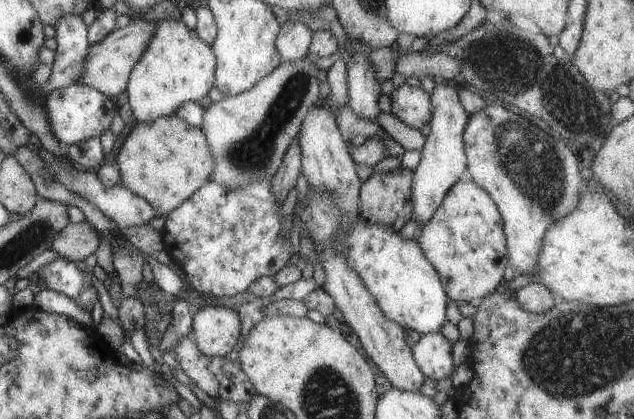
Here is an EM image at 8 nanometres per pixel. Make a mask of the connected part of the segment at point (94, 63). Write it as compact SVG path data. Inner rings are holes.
M151 16L143 21L136 18L132 19L127 27L116 27L101 41L90 44L87 49L85 69L76 83L90 85L110 98L123 93L128 86L130 71L133 71L133 66L143 55L143 51L149 47L149 41L155 35L155 29L157 29L157 22L154 22Z

